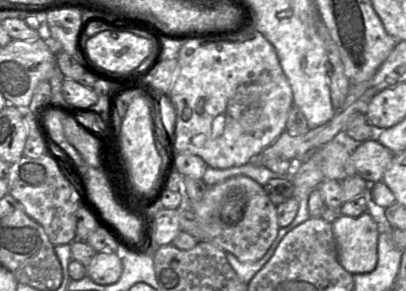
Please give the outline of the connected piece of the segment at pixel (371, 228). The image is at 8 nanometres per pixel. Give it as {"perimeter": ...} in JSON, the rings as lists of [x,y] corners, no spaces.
{"perimeter":[[[340,215],[332,223],[340,265],[351,274],[371,272],[377,263],[378,226],[371,215]]]}

